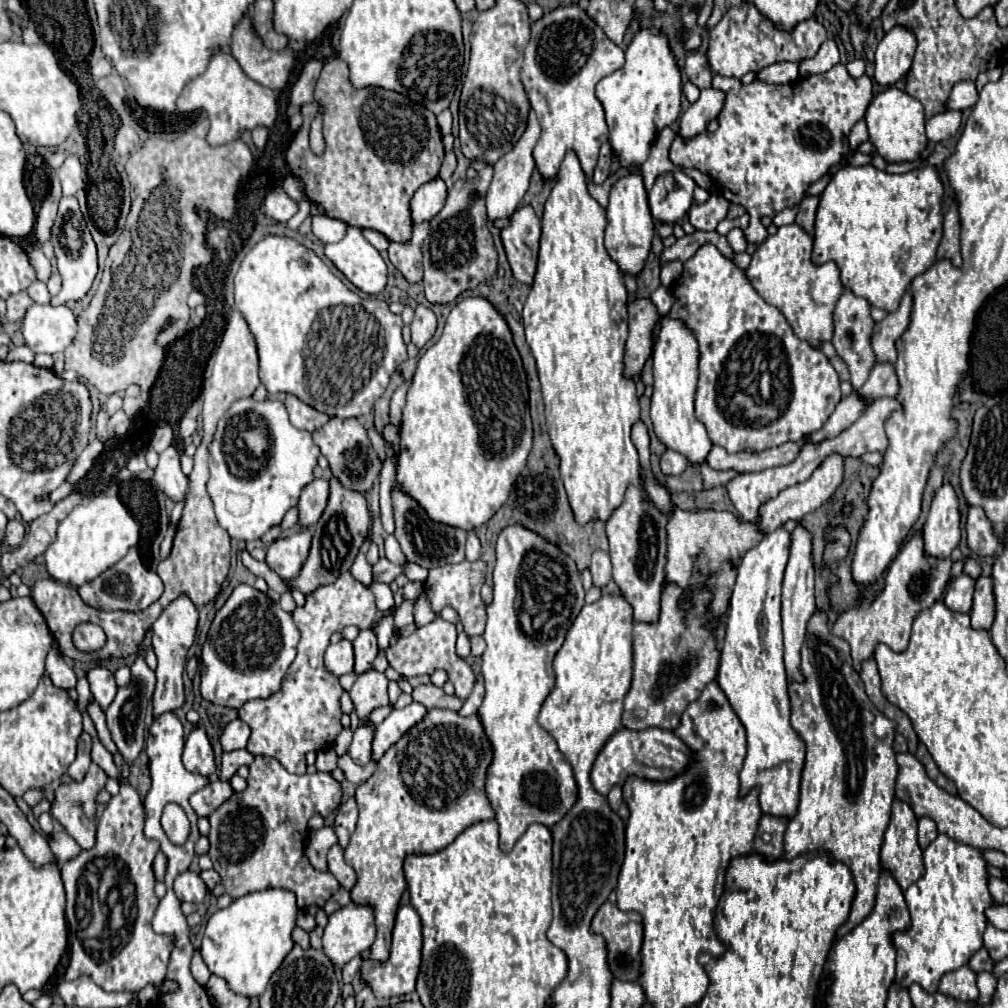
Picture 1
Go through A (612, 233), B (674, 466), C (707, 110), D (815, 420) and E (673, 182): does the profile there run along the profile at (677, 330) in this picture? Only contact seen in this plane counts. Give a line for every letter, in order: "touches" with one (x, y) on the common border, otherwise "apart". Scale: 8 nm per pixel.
A: apart
B: touches (679, 453)
C: apart
D: touches (697, 375)
E: apart

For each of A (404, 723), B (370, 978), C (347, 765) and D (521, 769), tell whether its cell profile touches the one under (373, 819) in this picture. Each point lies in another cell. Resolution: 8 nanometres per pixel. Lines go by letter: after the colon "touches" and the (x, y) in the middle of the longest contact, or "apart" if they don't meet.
A: touches (403, 735)
B: touches (390, 941)
C: touches (371, 774)
D: touches (487, 766)

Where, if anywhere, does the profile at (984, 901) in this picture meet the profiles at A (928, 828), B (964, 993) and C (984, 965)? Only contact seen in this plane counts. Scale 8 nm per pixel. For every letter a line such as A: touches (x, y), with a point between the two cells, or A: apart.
A: touches (931, 841)
B: touches (947, 972)
C: touches (973, 954)

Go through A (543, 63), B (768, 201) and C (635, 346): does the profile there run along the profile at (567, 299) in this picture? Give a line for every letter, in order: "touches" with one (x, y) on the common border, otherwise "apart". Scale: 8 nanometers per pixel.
A: touches (579, 164)
B: apart
C: touches (625, 344)

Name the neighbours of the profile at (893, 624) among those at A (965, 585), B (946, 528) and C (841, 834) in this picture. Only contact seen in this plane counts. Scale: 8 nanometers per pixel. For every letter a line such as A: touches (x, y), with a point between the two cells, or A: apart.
A: touches (944, 591)
B: touches (928, 555)
C: touches (849, 649)

